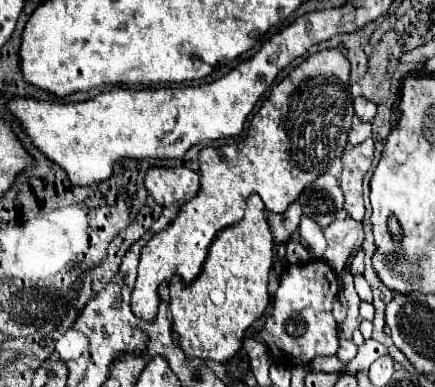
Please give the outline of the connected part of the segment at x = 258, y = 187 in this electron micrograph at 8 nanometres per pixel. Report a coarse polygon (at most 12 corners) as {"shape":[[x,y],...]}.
{"shape":[[338,49],[272,89],[238,143],[202,149],[202,185],[140,253],[132,313],[200,275],[246,199],[284,213],[348,143]]}

